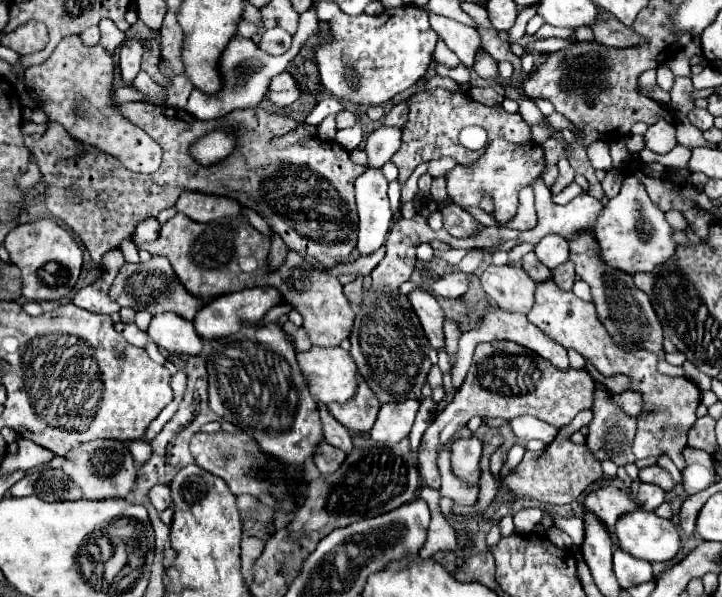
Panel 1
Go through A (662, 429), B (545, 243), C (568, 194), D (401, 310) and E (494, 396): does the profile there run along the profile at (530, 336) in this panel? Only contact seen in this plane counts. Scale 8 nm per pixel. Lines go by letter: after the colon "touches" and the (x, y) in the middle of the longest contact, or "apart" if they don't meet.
A: touches (545, 333)
B: apart
C: apart
D: apart
E: touches (516, 343)

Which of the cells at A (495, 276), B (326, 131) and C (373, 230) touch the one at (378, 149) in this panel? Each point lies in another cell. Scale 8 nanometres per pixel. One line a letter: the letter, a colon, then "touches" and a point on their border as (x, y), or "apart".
A: apart
B: apart
C: touches (374, 166)

